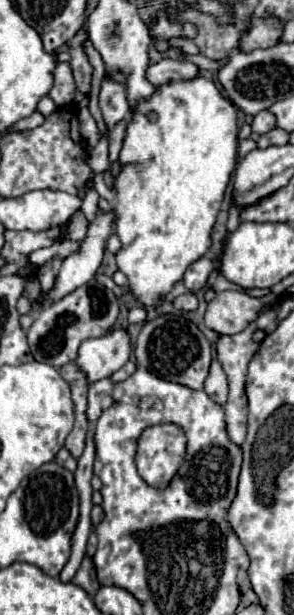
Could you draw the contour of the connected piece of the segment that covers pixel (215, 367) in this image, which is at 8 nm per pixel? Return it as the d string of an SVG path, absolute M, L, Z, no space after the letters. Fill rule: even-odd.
M217 360L211 362L211 370L209 370L209 376L205 380L205 392L217 404L227 402L227 376L225 376L225 372Z

